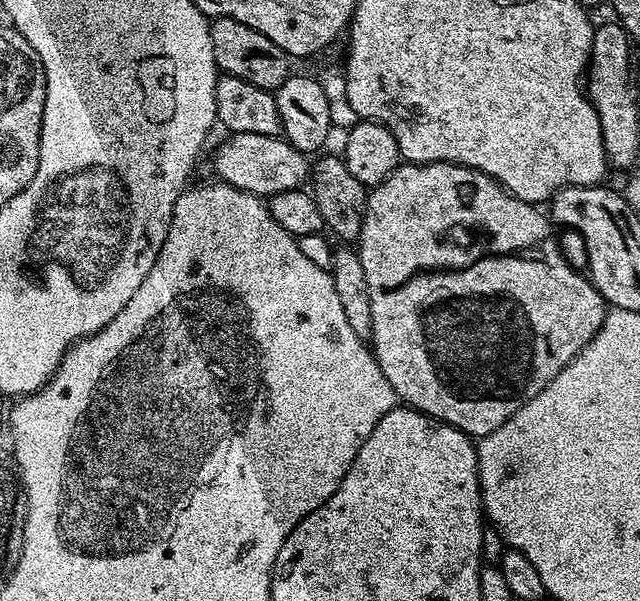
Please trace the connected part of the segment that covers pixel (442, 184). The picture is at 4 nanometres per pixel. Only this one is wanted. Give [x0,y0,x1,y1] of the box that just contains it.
[357,162,609,440]

